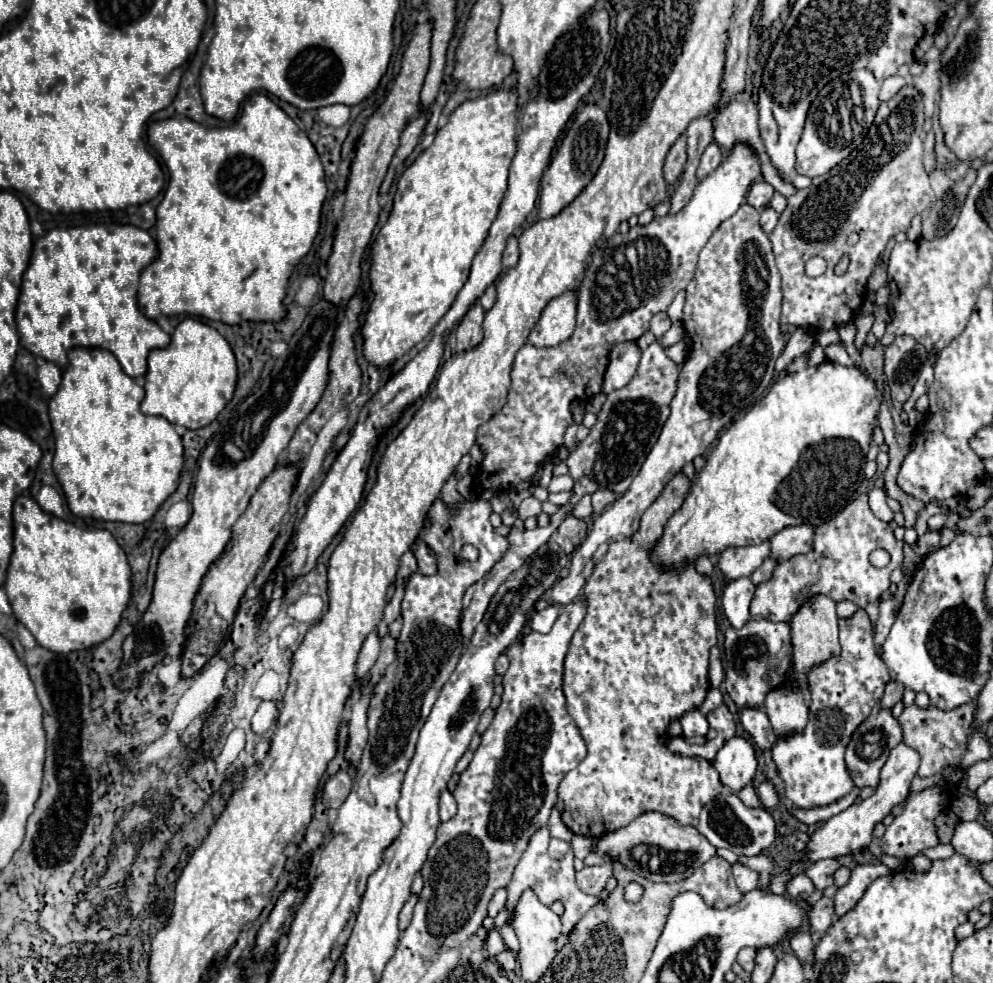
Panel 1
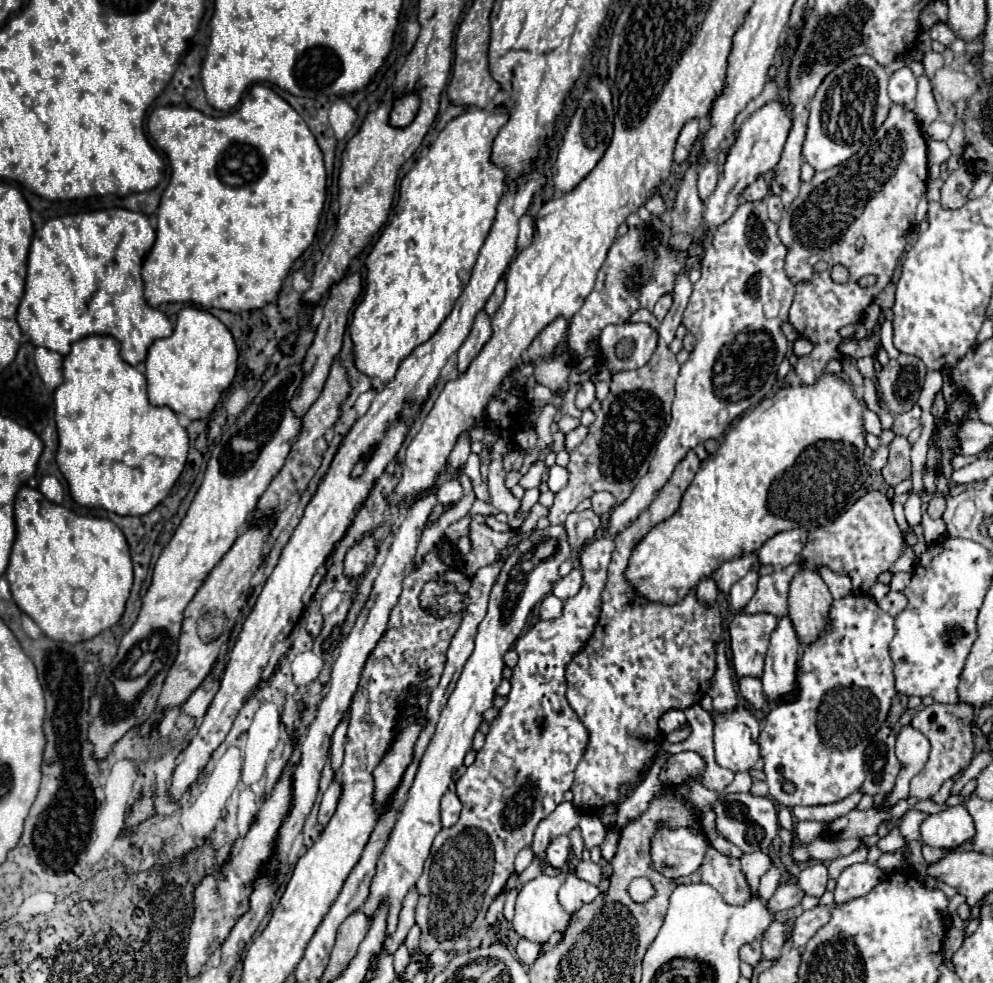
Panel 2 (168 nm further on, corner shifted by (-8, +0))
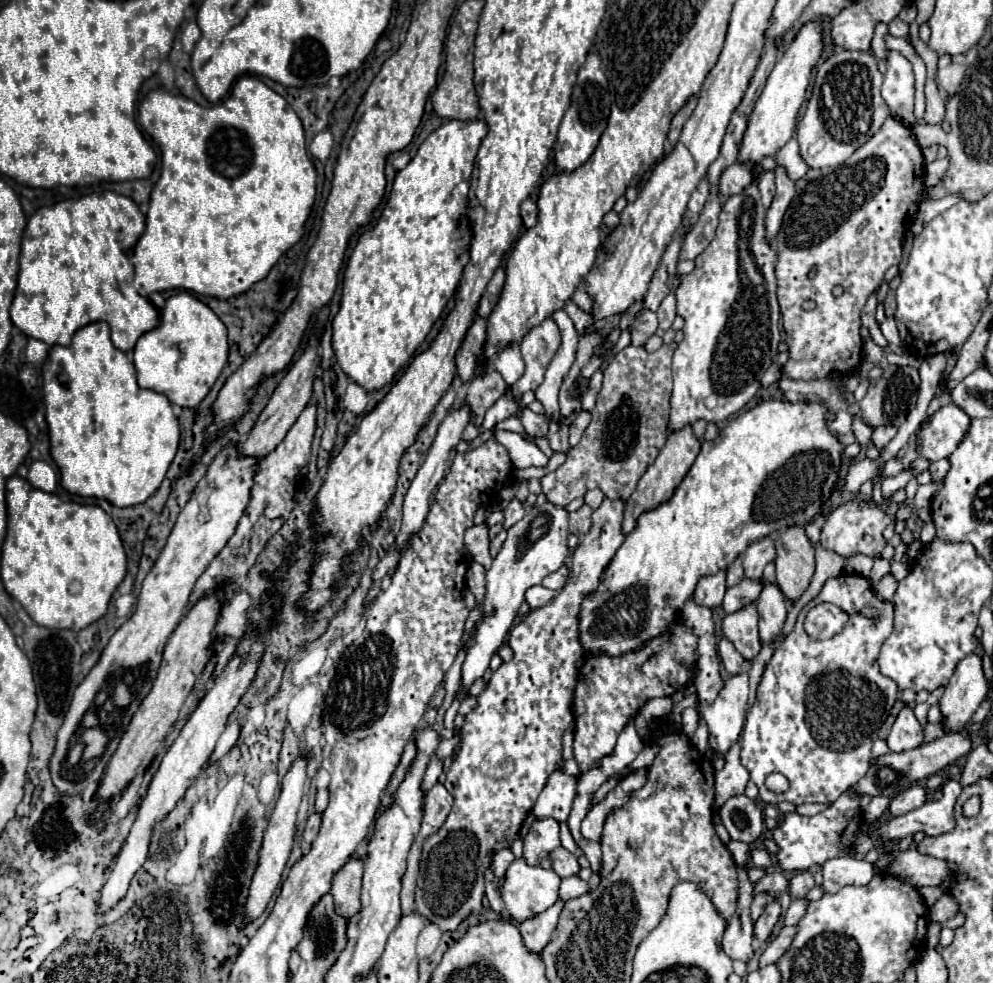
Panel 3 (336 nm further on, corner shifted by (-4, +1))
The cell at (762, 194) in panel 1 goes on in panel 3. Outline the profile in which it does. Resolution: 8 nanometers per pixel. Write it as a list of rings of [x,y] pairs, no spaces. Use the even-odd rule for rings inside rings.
[[[734,163],[720,177],[720,193],[726,195],[726,197],[738,195],[752,181],[754,181],[754,177],[752,177],[750,169],[746,165],[742,165],[742,163]]]

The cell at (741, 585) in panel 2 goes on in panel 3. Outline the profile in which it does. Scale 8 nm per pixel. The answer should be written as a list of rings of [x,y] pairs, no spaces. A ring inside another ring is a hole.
[[[742,555],[728,567],[728,577],[726,577],[726,585],[734,587],[736,583],[740,583],[744,579],[744,567],[742,567]]]

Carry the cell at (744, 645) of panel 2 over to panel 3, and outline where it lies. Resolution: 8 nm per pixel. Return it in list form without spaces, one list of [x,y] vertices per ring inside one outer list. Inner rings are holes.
[[[754,603],[746,605],[744,609],[730,613],[722,621],[724,637],[740,651],[740,655],[752,661],[760,653],[760,639],[758,639],[758,611]]]

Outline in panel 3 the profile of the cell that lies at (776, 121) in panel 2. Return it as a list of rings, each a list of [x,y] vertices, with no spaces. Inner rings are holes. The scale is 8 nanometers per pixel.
[[[806,23],[798,31],[796,39],[788,45],[786,53],[778,59],[772,73],[768,75],[766,87],[764,87],[762,95],[758,97],[754,111],[748,119],[748,127],[746,127],[742,145],[740,145],[738,163],[744,163],[744,165],[746,163],[760,163],[764,157],[774,157],[786,145],[786,141],[792,139],[794,129],[796,129],[796,117],[798,117],[800,105],[804,103],[806,87],[810,83],[810,75],[812,75],[812,69],[814,69],[820,53],[822,53],[820,25]]]

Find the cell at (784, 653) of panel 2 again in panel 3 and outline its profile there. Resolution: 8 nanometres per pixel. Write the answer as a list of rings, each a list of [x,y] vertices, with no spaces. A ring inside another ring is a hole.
[[[762,579],[762,583],[764,589],[756,601],[756,607],[760,613],[760,641],[762,645],[766,645],[776,641],[782,633],[786,621],[786,601],[782,591],[774,583],[766,579]]]

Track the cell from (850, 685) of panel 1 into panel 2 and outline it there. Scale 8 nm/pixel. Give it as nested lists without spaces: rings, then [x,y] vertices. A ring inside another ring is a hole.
[[[848,594],[834,600],[828,612],[828,622],[820,638],[806,644],[802,656],[796,662],[796,696],[792,700],[770,702],[770,710],[760,730],[760,758],[764,762],[764,774],[770,796],[782,806],[818,806],[834,804],[856,792],[864,782],[864,750],[872,734],[876,734],[888,716],[892,698],[896,696],[892,658],[888,656],[888,644],[894,638],[894,618],[878,608],[868,594]],[[780,776],[796,784],[794,794],[786,794],[780,788]]]

